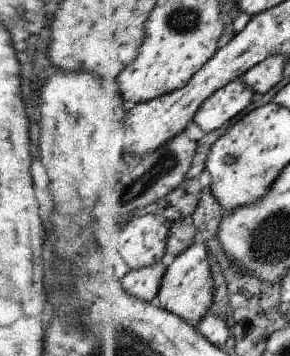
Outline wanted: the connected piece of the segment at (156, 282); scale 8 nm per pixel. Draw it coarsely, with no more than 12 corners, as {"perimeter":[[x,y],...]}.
{"perimeter":[[160,261],[123,270],[123,285],[135,297],[159,298],[170,266]]}

